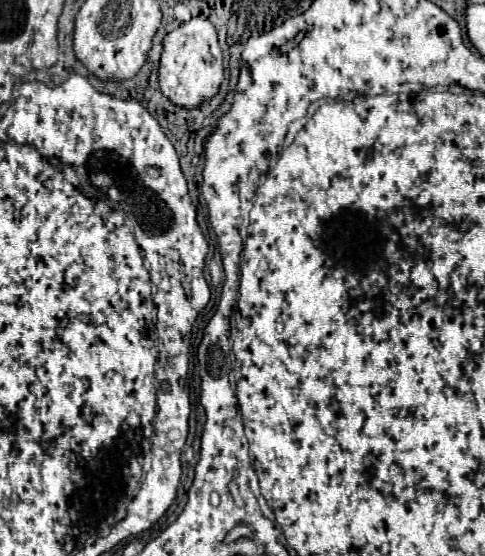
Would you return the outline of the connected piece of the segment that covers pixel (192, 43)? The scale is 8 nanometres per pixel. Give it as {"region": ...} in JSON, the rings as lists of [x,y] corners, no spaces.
{"region":[[[192,18],[184,26],[172,30],[164,38],[164,48],[158,66],[158,84],[162,94],[180,108],[198,108],[200,104],[212,100],[224,80],[222,48],[216,38],[216,30],[210,20]]]}

